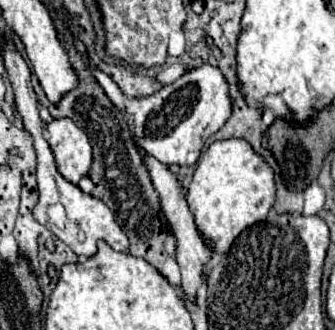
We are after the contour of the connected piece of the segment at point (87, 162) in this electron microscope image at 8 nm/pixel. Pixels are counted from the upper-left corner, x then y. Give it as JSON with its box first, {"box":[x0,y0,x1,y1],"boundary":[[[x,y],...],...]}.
{"box":[46,119,92,183],"boundary":[[[54,119],[46,125],[46,139],[64,179],[78,183],[92,165],[92,147],[86,133],[72,119]]]}

